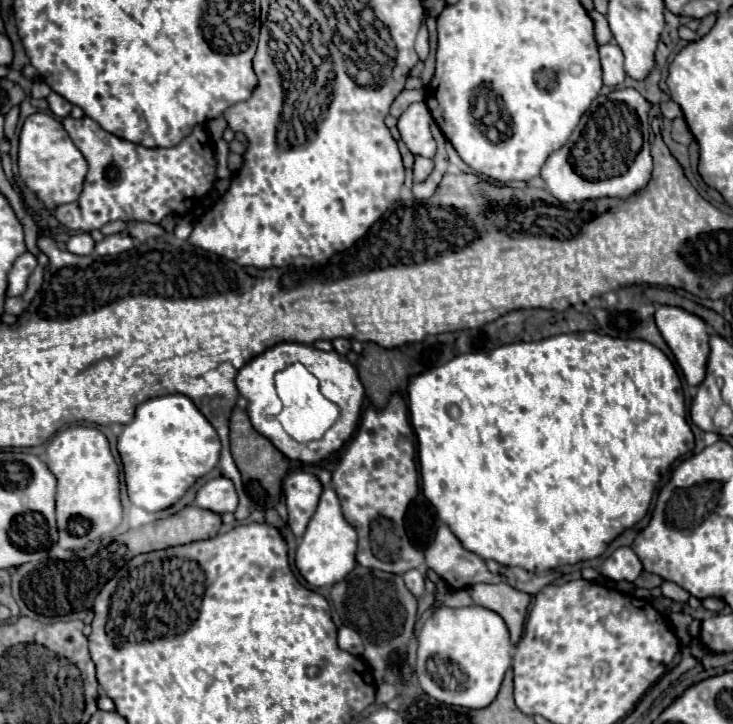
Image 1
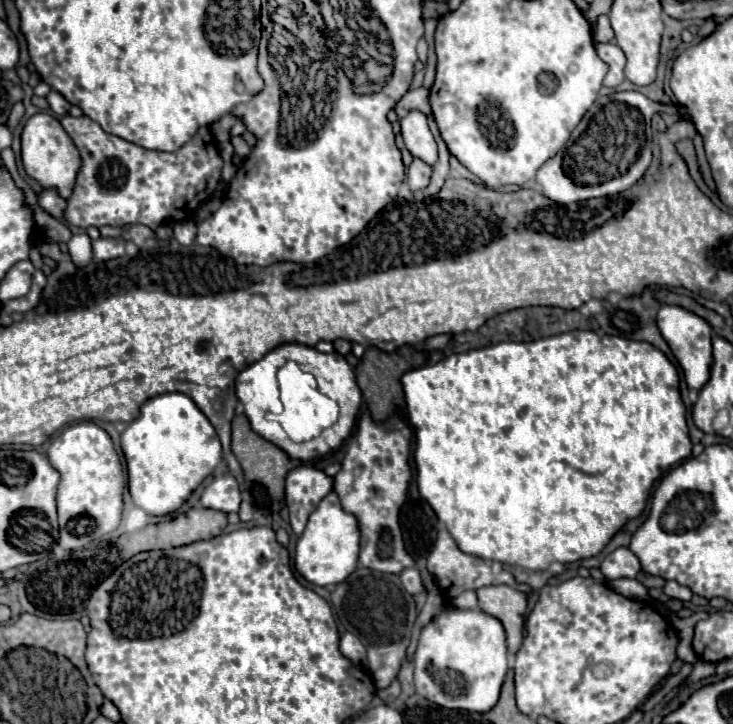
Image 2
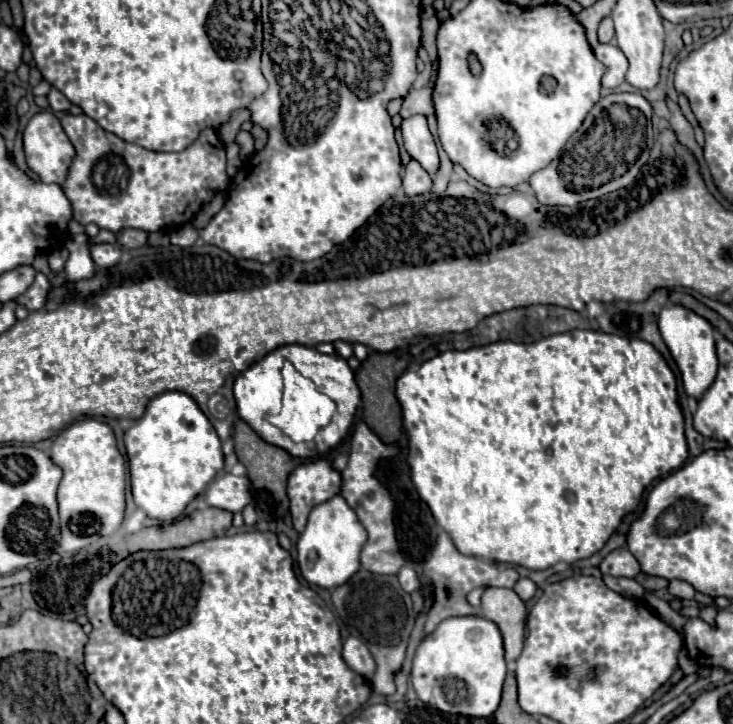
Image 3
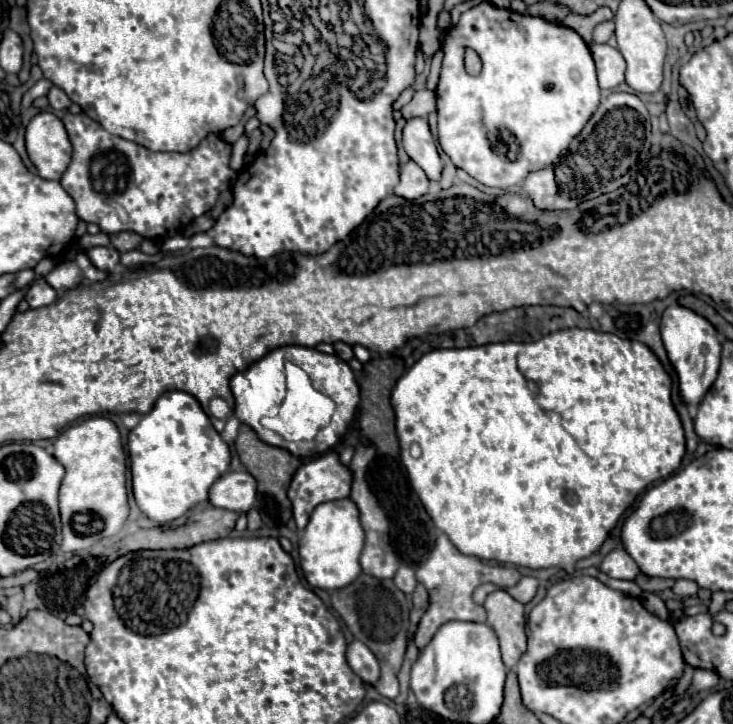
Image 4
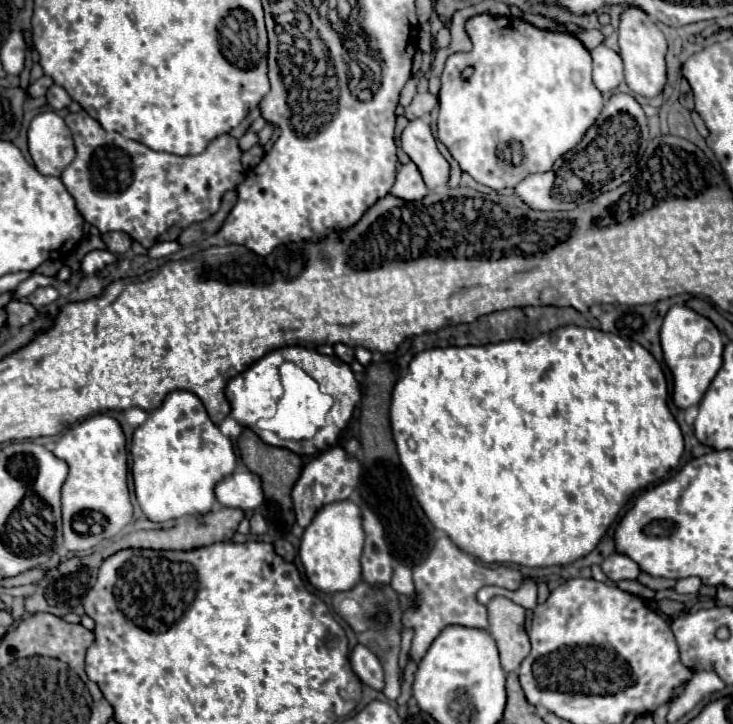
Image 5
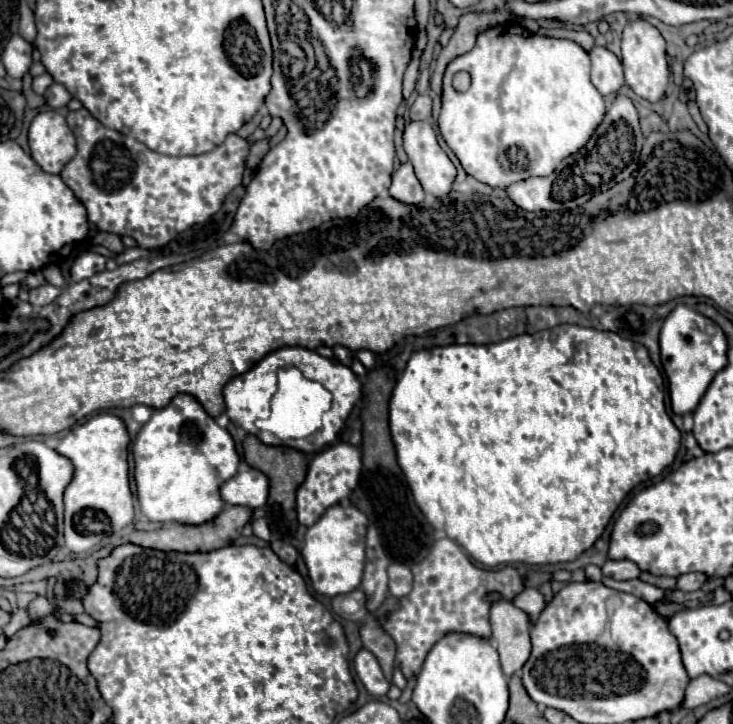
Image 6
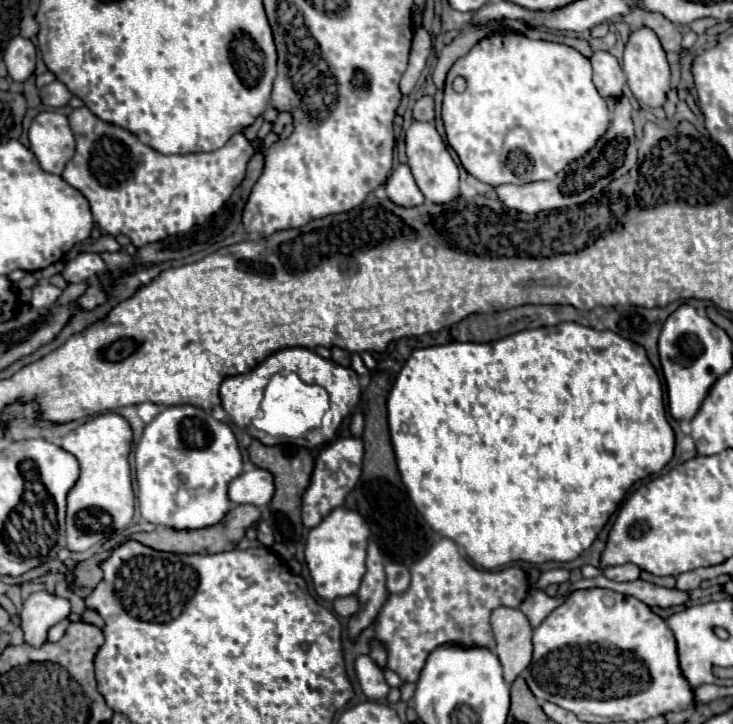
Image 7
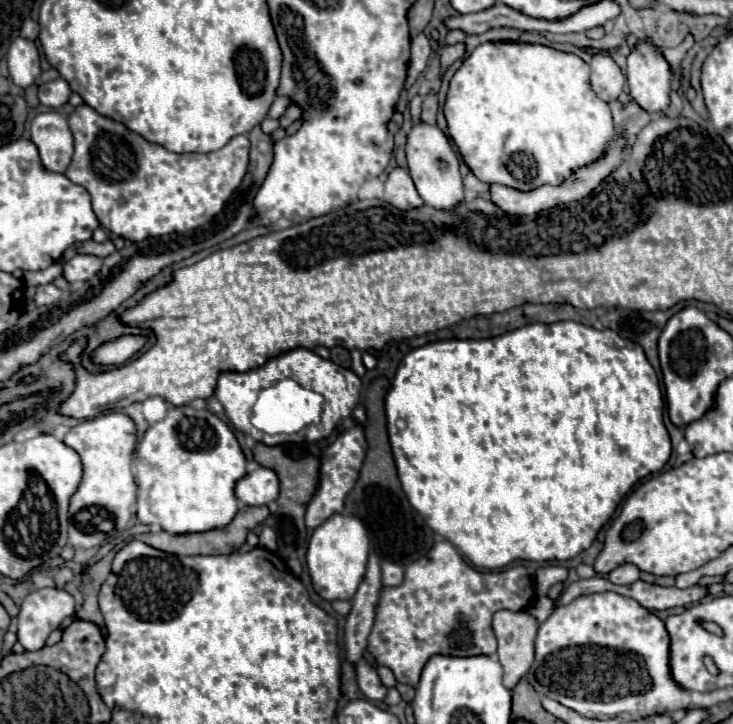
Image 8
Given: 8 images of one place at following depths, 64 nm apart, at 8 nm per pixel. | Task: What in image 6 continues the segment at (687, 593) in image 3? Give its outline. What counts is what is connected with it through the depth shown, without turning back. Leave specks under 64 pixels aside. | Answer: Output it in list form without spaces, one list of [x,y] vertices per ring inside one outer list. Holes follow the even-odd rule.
[[[690,572],[684,576],[678,576],[678,590],[684,590],[684,592],[698,590],[706,580],[708,580],[708,576],[704,576],[702,572]]]

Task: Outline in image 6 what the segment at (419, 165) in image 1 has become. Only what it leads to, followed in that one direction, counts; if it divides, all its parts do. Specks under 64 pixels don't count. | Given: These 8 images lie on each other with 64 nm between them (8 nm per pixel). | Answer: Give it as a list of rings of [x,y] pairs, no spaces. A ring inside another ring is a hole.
[[[410,162],[400,164],[400,168],[392,174],[390,196],[404,204],[420,204],[424,200],[424,190],[422,190]]]

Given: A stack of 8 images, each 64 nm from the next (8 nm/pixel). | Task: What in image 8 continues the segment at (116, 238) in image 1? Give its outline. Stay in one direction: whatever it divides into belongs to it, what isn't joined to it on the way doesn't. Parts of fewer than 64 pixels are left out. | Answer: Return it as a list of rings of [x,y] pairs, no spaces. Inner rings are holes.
[[[76,254],[72,260],[64,262],[64,278],[74,284],[74,282],[84,282],[90,280],[102,266],[102,260],[96,256],[86,256],[86,254]]]

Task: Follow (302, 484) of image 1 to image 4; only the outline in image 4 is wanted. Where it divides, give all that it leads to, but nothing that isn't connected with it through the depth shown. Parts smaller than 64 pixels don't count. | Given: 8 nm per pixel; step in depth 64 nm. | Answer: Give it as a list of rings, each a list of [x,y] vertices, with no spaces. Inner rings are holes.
[[[328,452],[324,456],[318,456],[316,460],[310,460],[308,464],[302,464],[298,468],[298,472],[292,478],[290,490],[288,490],[288,498],[292,502],[292,512],[294,512],[294,520],[298,530],[304,530],[308,524],[308,516],[312,514],[312,510],[322,504],[322,502],[330,502],[330,500],[342,500],[350,496],[350,486],[352,486],[352,470],[348,470],[348,466],[344,466],[340,462],[338,452]]]

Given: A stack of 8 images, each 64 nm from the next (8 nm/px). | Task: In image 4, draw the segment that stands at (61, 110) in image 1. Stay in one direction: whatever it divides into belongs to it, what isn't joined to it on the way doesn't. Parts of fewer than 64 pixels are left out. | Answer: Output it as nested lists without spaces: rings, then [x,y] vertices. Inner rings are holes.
[[[56,86],[50,88],[50,92],[48,92],[48,102],[50,102],[50,106],[52,106],[54,110],[66,110],[66,108],[72,104],[72,100],[66,96],[66,92],[64,92],[62,88],[56,88]]]

